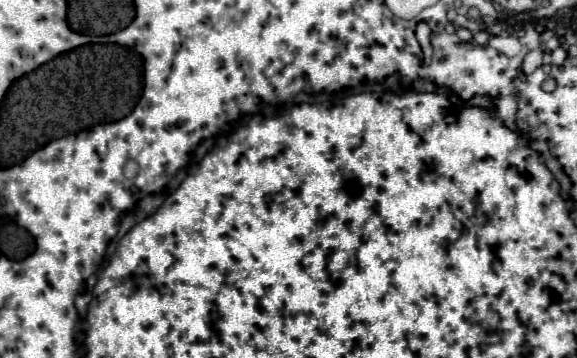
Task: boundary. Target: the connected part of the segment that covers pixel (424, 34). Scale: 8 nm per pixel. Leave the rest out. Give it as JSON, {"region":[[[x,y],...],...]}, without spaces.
{"region":[[[420,22],[420,24],[416,26],[415,34],[420,44],[420,48],[422,48],[422,54],[424,54],[422,64],[424,64],[424,66],[428,66],[428,64],[430,64],[430,58],[432,58],[432,46],[430,46],[430,26],[428,26],[426,22]]]}

